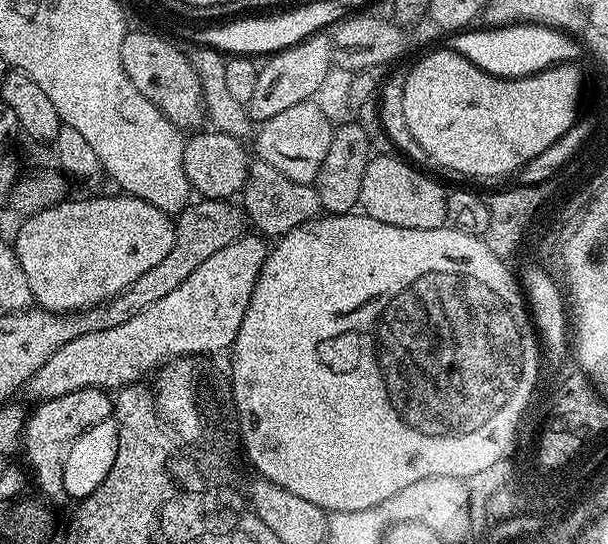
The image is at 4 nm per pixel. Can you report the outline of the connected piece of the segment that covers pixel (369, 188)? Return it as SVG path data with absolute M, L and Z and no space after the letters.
M393 154L379 155L370 157L363 172L359 206L367 216L383 224L395 224L395 228L439 228L446 225L446 193L446 187L428 178L416 165Z

